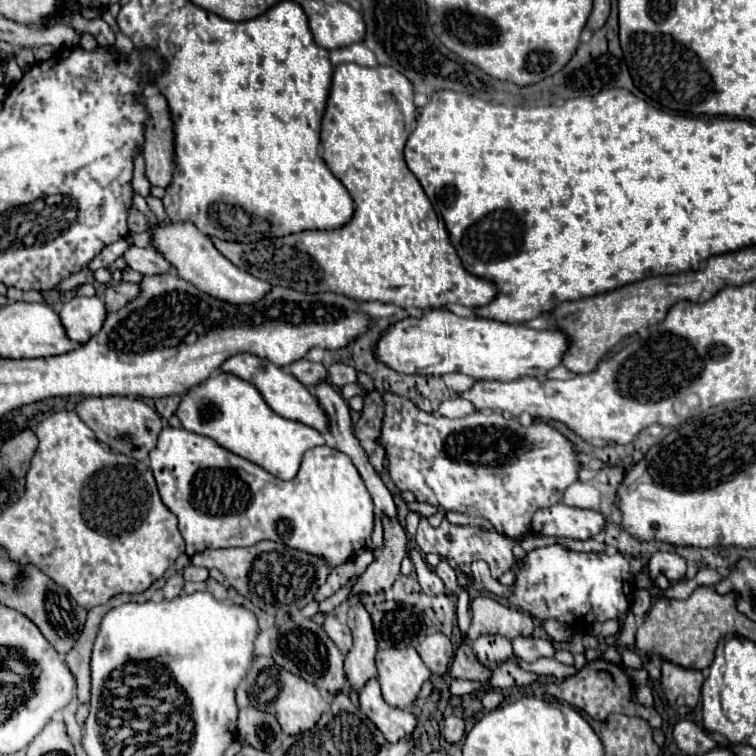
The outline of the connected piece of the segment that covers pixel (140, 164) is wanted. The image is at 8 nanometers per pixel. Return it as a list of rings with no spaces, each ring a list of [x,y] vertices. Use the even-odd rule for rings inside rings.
[[[137,154],[135,158],[135,176],[133,176],[133,188],[137,194],[141,194],[143,198],[147,198],[151,194],[151,184],[145,176],[145,160]]]

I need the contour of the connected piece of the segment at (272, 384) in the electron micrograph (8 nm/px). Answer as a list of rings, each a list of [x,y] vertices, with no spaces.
[[[237,354],[237,356],[231,356],[229,360],[225,360],[225,364],[221,366],[221,370],[225,372],[231,372],[247,382],[251,382],[259,392],[261,396],[265,398],[265,402],[283,418],[289,418],[289,420],[297,420],[297,422],[303,422],[315,430],[319,430],[321,434],[329,432],[329,418],[325,416],[325,410],[321,408],[319,400],[309,392],[307,386],[303,386],[291,372],[271,364],[269,360],[263,360],[255,354]]]

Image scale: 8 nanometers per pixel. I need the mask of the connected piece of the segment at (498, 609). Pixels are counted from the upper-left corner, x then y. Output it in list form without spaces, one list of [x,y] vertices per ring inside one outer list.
[[[479,596],[471,602],[471,628],[467,638],[473,642],[481,634],[499,634],[509,640],[517,636],[531,636],[533,620],[517,608],[509,608],[489,596]]]

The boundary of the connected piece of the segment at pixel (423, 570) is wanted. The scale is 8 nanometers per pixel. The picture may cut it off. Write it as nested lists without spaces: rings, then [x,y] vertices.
[[[411,550],[411,560],[415,564],[415,572],[419,576],[419,584],[421,584],[423,592],[429,594],[429,596],[445,594],[445,586],[443,586],[441,578],[423,562],[423,558],[421,558],[421,554],[417,550]]]

